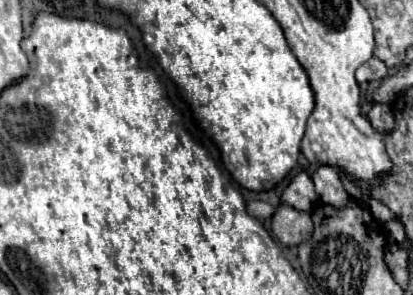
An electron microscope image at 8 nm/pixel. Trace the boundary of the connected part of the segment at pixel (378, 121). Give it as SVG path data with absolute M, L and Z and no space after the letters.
M376 104L367 114L371 125L381 131L381 133L389 133L395 127L395 119L390 107L386 104Z

